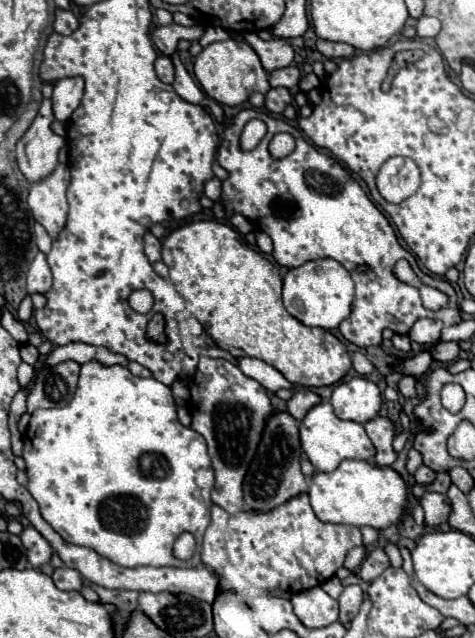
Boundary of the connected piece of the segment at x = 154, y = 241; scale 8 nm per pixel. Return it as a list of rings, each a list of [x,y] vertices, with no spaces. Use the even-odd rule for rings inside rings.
[[[146,232],[146,236],[144,236],[144,252],[146,252],[146,256],[148,256],[148,260],[150,260],[152,264],[160,260],[162,242],[160,242],[156,236],[152,236],[152,232]]]

